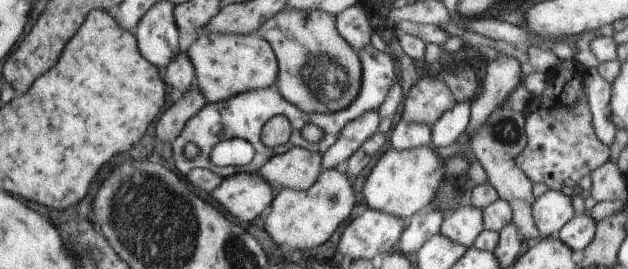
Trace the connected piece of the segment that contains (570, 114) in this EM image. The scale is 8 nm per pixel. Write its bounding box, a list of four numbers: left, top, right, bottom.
[516,60,611,191]

